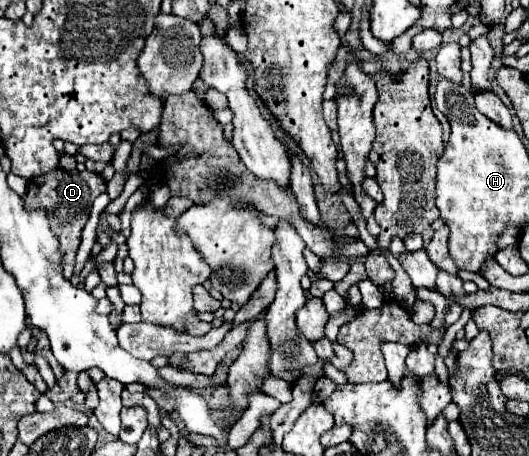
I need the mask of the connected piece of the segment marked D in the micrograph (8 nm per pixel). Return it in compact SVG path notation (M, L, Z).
M57 168L51 174L43 174L39 178L29 180L25 206L27 206L27 210L45 208L47 218L51 222L51 230L53 230L53 234L57 234L59 248L63 250L63 272L65 272L63 276L67 280L73 274L75 252L77 252L77 246L81 242L83 226L89 218L91 204L101 192L105 192L105 180L99 174L89 172L89 170L63 170L63 168Z

